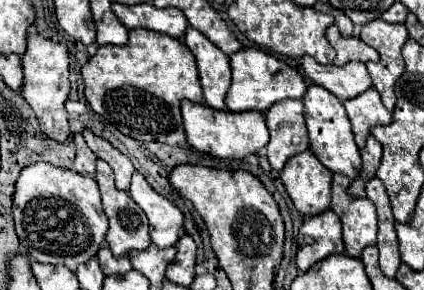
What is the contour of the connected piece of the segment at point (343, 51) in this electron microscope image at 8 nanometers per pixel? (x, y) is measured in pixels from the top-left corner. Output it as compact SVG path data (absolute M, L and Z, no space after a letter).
M331 25L327 29L327 39L333 45L333 49L337 51L335 65L345 65L349 61L367 63L367 61L377 61L379 59L377 51L373 47L365 45L359 37L341 37L337 25Z

